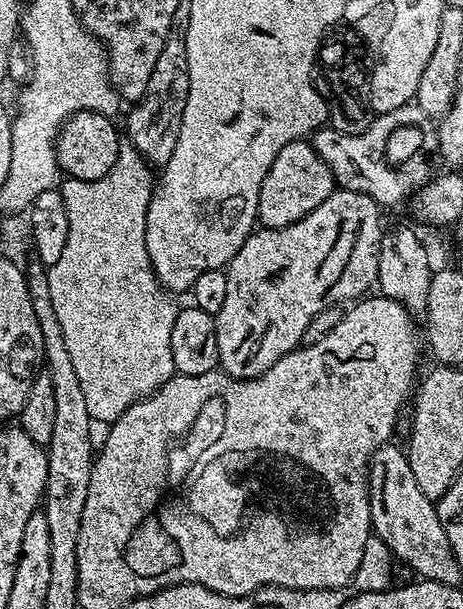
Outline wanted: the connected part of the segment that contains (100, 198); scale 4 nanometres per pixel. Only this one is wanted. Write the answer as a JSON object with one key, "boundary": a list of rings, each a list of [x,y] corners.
{"boundary":[[[122,143],[119,154],[115,158],[115,166],[103,174],[103,178],[94,180],[62,179],[59,191],[63,198],[63,206],[67,206],[67,246],[63,246],[63,255],[59,262],[48,265],[47,271],[50,282],[51,303],[54,306],[55,315],[59,320],[63,338],[66,340],[67,353],[71,356],[71,363],[75,366],[76,377],[79,378],[80,389],[87,400],[87,411],[93,422],[106,420],[112,422],[120,418],[132,404],[143,400],[147,396],[161,389],[161,387],[175,374],[173,359],[171,358],[171,326],[175,326],[175,318],[179,311],[174,297],[162,288],[151,266],[151,258],[147,254],[147,206],[153,197],[153,185],[155,172],[148,160],[145,160],[133,149],[132,144]]]}

